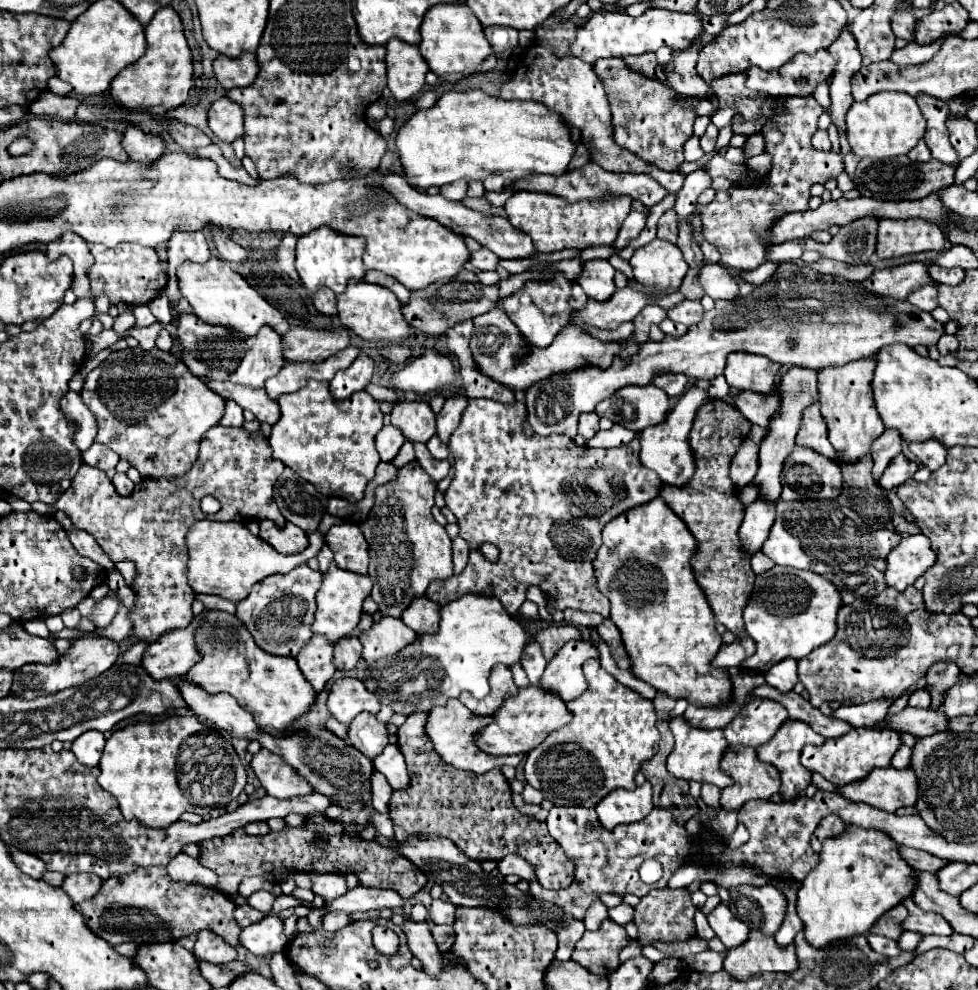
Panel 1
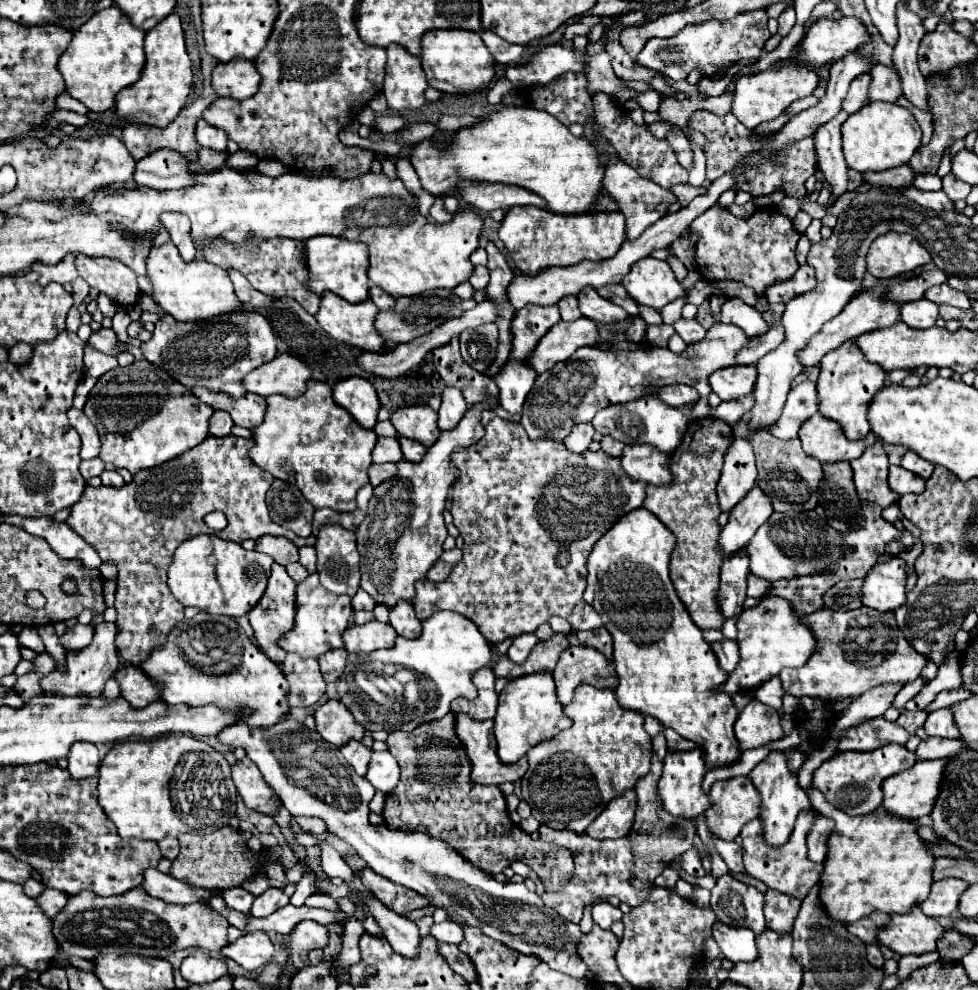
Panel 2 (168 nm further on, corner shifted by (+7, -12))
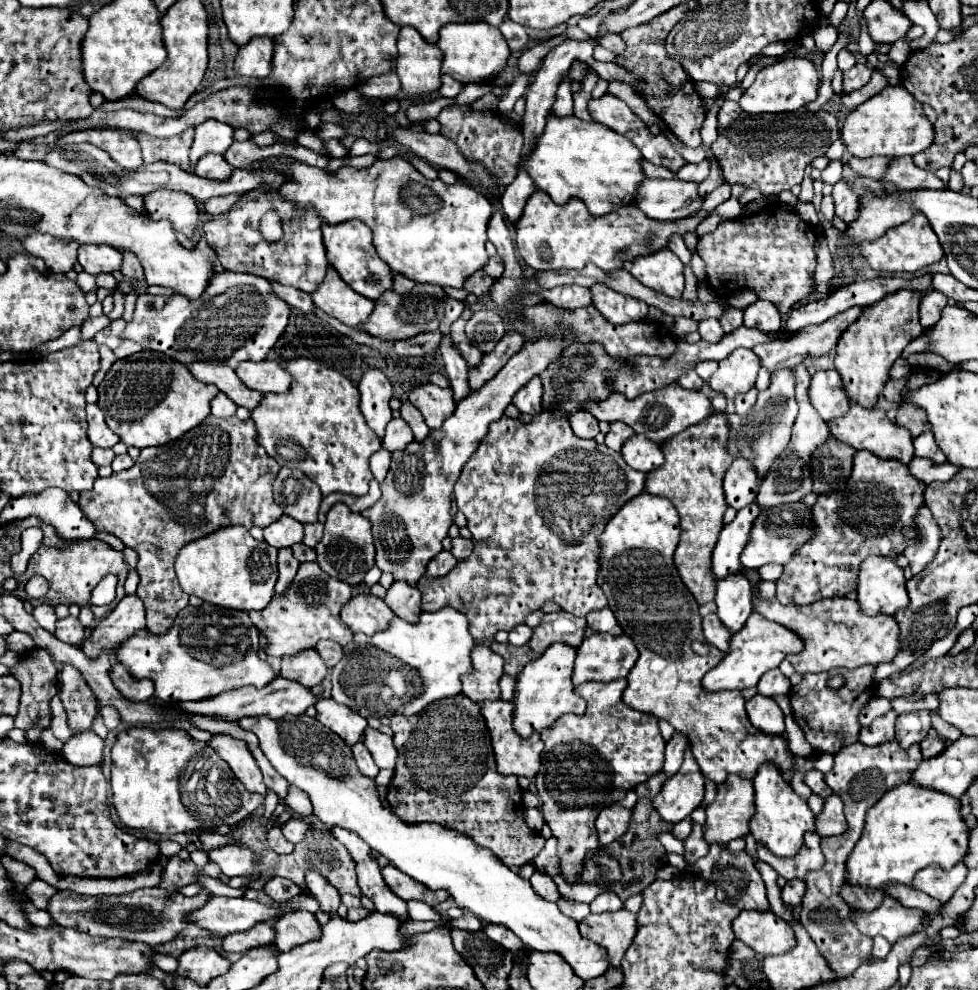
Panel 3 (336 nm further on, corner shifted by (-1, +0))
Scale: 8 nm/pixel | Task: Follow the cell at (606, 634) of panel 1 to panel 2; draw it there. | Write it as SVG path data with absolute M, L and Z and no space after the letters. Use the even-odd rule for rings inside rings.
M599 627L599 629L593 629L593 631L577 631L577 639L585 647L593 647L593 649L601 651L607 657L607 661L611 659L613 641L611 641L611 635L607 633L605 627Z

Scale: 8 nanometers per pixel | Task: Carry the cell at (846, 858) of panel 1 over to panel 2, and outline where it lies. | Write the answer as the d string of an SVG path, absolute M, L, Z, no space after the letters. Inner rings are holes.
M811 789L809 797L813 809L835 821L835 829L827 839L827 857L823 861L823 871L819 875L819 903L829 919L847 925L859 921L861 917L871 915L873 911L883 911L889 915L909 913L929 895L929 887L933 883L931 865L935 857L927 853L925 841L917 835L917 825L909 823L907 819L899 819L887 811L877 811L877 817L871 815L849 817L839 809L835 809L831 803L827 803L827 799L817 789Z

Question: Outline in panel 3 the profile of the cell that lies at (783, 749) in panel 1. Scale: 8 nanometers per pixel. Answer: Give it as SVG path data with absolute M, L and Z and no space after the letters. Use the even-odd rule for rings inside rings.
M771 763L761 765L759 773L753 779L755 785L755 807L757 813L751 819L751 835L757 843L767 847L777 857L795 857L803 847L803 837L809 831L815 831L815 815L807 803L783 781L777 767Z

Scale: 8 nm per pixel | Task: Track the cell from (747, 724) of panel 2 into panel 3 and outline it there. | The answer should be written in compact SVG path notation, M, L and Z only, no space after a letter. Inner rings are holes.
M755 695L753 699L745 703L745 707L747 707L747 715L751 723L763 733L783 733L785 731L783 713L771 697Z

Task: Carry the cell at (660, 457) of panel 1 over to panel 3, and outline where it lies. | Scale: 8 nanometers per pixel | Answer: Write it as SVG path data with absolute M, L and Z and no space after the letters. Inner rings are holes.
M633 435L631 439L627 439L623 443L621 455L629 467L643 471L643 473L649 473L649 471L657 469L659 465L663 465L661 447L639 435Z

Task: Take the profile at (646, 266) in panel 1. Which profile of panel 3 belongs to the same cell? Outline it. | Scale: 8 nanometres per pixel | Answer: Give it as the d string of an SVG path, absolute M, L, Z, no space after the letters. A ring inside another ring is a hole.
M661 249L661 253L653 253L653 257L639 257L639 261L631 265L631 275L645 287L667 297L679 299L685 289L683 263L671 249Z

